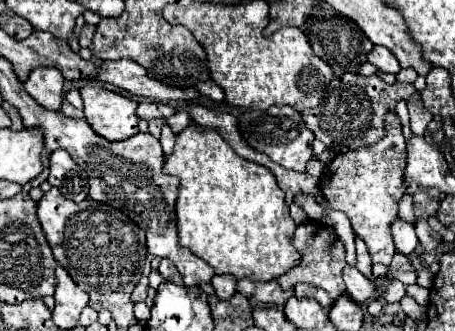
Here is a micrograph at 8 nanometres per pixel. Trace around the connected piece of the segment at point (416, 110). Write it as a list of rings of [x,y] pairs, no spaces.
[[[419,91],[415,95],[411,95],[411,101],[407,103],[407,107],[409,107],[409,115],[411,115],[411,131],[415,135],[423,135],[427,125],[433,121],[433,115],[427,113],[427,109],[423,107]]]

